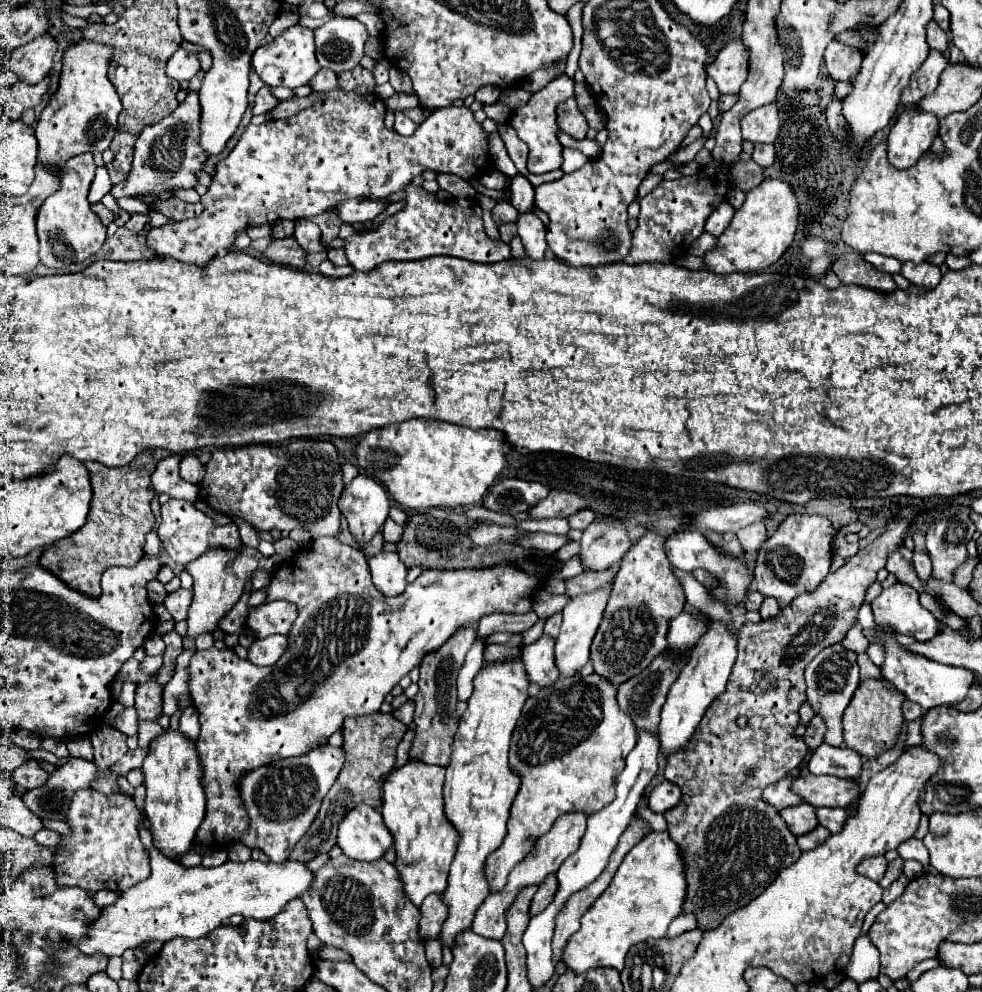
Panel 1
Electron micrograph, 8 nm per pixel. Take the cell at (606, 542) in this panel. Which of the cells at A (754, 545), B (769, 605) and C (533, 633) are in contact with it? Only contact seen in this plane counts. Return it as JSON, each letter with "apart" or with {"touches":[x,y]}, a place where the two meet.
{"A":"apart","B":"apart","C":"apart"}

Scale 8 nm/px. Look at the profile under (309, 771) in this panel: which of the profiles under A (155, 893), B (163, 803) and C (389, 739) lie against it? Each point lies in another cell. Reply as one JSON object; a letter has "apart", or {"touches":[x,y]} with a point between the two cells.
{"A":{"touches":[278,861]},"B":"apart","C":{"touches":[321,802]}}

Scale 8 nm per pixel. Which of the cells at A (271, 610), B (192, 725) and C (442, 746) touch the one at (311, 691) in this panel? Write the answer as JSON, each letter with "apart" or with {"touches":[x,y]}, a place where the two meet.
{"A":{"touches":[295,606]},"B":{"touches":[198,719]},"C":{"touches":[446,642]}}

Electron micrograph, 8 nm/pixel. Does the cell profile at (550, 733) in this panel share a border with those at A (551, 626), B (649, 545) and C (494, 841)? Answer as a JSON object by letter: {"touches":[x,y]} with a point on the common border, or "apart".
{"A":"apart","B":{"touches":[605,678]},"C":{"touches":[513,799]}}

